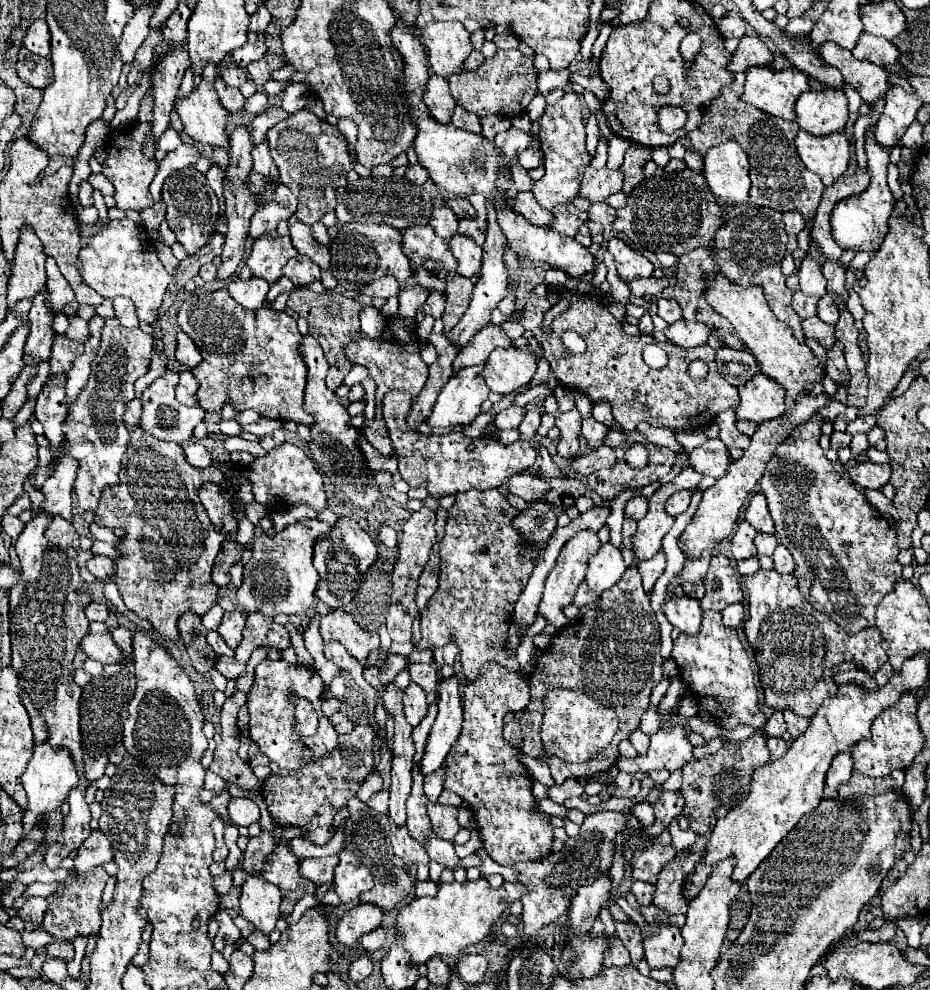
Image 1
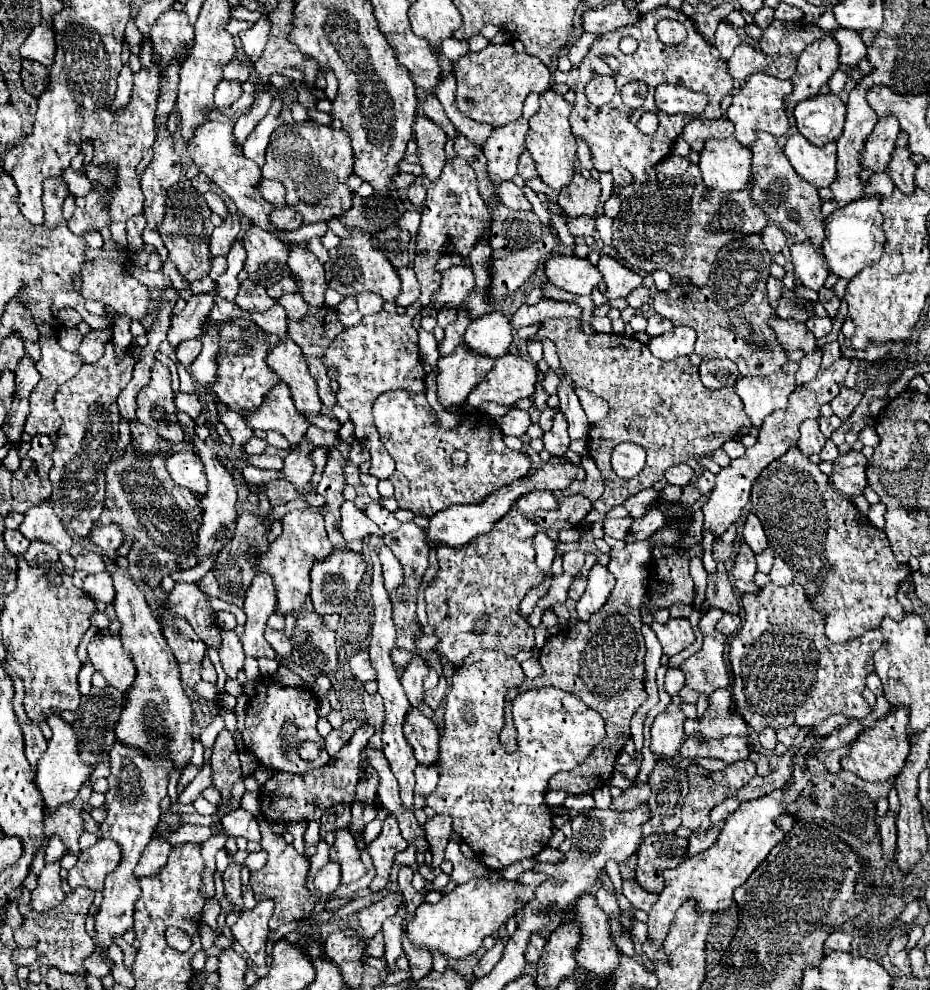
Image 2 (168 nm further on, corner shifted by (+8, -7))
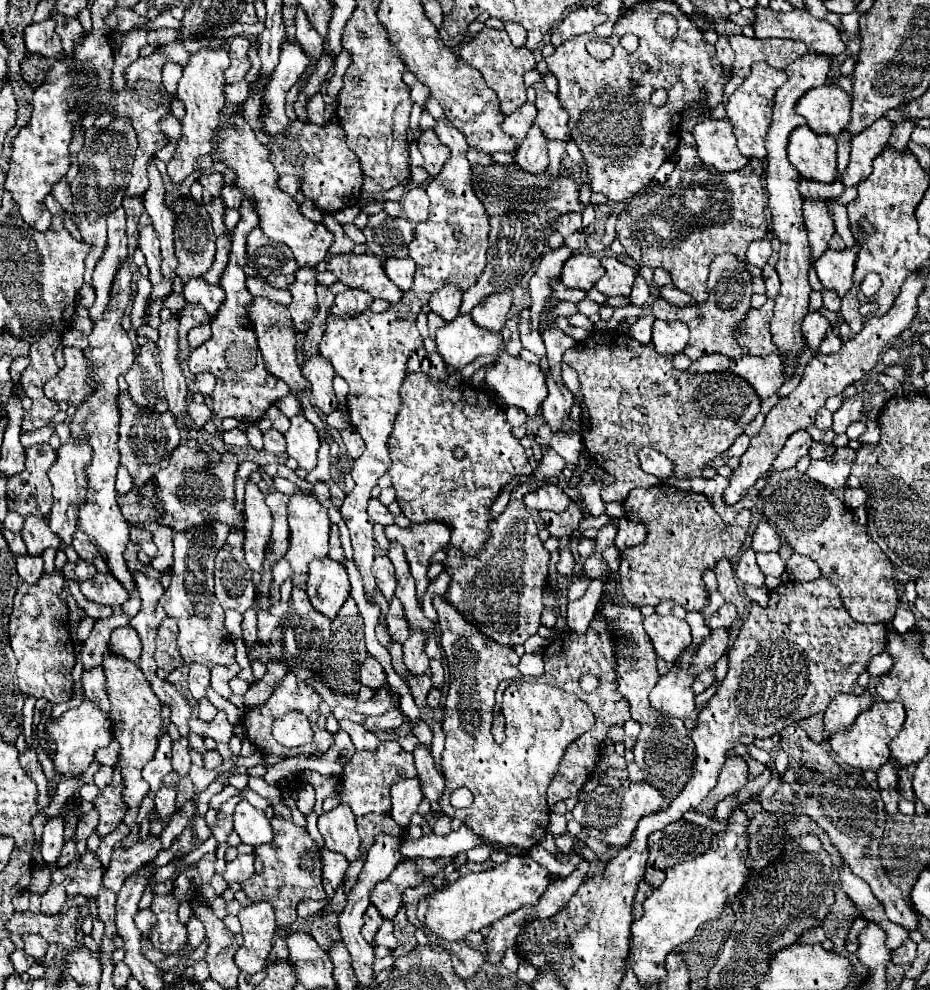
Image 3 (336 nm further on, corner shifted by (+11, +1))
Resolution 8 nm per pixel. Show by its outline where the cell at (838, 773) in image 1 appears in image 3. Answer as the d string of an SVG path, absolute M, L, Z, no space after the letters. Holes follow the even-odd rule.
M867 690L863 696L855 696L855 694L835 696L835 700L829 704L829 708L825 712L825 720L823 720L827 732L835 734L835 732L847 730L859 716L859 712L867 710L871 704L873 704L873 698Z

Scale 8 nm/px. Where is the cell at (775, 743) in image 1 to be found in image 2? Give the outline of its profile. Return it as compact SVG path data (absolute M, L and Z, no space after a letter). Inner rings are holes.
M752 752L752 754L750 754L750 760L756 764L756 770L758 770L760 776L766 776L766 774L770 772L770 768L768 768L768 760L766 760L764 754L760 754L760 752Z

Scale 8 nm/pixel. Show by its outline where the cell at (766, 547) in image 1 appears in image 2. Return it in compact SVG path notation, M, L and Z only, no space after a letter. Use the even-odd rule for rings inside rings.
M766 550L766 552L758 554L758 556L756 556L756 562L758 562L758 570L760 570L760 572L764 572L764 574L768 574L768 572L772 570L774 558L776 558L776 554L774 554L772 550Z

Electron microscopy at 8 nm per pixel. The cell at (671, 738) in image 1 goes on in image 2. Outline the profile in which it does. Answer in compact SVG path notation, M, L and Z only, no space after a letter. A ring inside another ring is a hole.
M672 696L672 702L660 712L652 724L652 752L660 758L672 758L684 740L686 714L680 710L682 698Z

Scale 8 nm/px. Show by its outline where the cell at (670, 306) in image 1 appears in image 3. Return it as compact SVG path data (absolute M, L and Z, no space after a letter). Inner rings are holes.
M653 314L639 316L639 320L631 326L629 336L635 338L637 342L641 342L641 344L649 344L651 342L651 324L653 322L655 322L655 316Z

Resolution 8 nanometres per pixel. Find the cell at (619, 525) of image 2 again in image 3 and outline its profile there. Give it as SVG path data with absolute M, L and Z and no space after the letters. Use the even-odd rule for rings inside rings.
M611 522L605 524L605 526L599 530L599 534L597 534L597 550L599 550L599 552L601 552L605 546L613 544L615 532L617 532L617 526L613 526Z

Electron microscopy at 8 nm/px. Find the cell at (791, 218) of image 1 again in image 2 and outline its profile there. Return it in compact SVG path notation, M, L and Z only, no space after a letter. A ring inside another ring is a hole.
M768 226L766 232L762 232L762 242L766 246L766 250L770 252L770 256L776 256L784 246L786 246L786 236L782 234L782 230L778 226Z

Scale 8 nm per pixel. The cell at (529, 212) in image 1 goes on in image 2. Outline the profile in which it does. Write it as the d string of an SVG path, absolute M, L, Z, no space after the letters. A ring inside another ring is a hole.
M512 180L502 182L502 184L498 186L498 190L500 190L500 200L502 200L502 204L506 204L510 210L530 210L530 208L532 208L530 202L526 200L522 188L518 188Z

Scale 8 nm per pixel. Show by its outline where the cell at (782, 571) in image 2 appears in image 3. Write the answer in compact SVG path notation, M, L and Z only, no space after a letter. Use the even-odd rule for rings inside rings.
M791 554L787 558L787 568L785 574L789 580L815 580L821 576L817 564L801 554Z

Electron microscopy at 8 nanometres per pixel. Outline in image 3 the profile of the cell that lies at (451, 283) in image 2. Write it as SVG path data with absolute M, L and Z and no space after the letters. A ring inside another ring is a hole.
M445 284L439 292L431 294L429 308L443 316L447 322L453 320L459 314L459 304L461 304L461 294L453 284Z

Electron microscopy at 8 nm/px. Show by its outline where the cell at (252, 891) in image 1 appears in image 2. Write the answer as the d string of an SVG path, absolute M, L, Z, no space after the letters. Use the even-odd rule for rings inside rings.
M262 900L254 910L242 912L240 920L232 926L234 938L244 946L254 966L266 966L266 942L268 942L268 920L272 918L272 900Z

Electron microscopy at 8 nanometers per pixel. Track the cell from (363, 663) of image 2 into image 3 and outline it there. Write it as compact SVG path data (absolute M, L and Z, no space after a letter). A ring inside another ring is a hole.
M367 656L361 664L359 664L359 676L361 676L361 682L371 686L373 690L381 688L385 682L387 682L387 676L381 668L381 664L373 658L373 656Z

